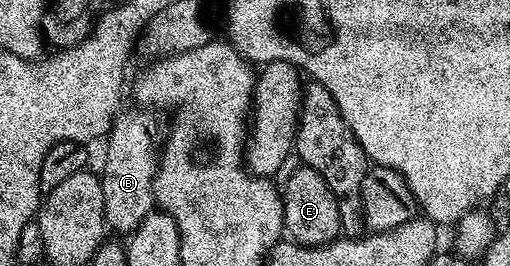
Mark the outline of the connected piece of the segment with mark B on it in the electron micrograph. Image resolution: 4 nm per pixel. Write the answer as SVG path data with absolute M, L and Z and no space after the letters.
M118 113L113 127L109 129L107 141L104 143L105 167L99 170L103 184L105 225L110 231L118 230L122 236L132 234L134 228L155 208L153 181L159 161L159 142L153 139L157 134L157 122L149 115L152 113L125 113Z

